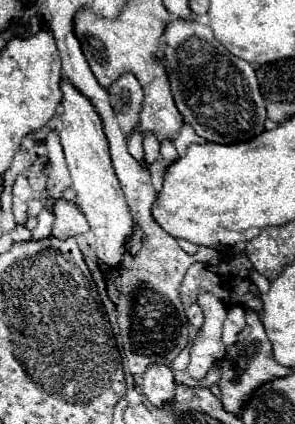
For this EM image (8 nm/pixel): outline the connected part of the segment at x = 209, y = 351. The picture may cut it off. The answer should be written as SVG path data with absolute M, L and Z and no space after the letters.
M199 294L197 304L201 306L205 314L205 324L199 330L199 336L195 338L191 346L191 362L187 372L201 380L207 370L211 368L213 360L221 358L225 354L225 344L221 342L221 332L223 332L223 318L225 318L225 308L223 304L213 296L213 294Z

